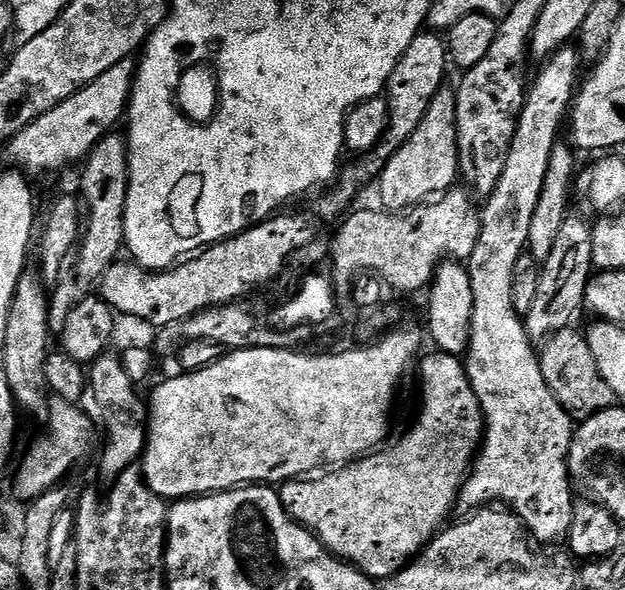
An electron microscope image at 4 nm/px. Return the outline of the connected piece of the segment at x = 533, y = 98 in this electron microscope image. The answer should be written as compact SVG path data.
M574 47L557 49L545 58L541 62L542 70L538 74L535 72L529 82L526 106L518 117L518 130L512 139L504 175L498 180L493 195L485 202L486 210L481 210L482 230L478 236L476 251L472 251L468 262L474 306L470 348L464 354L464 364L468 379L476 391L476 399L482 405L484 440L470 470L470 476L462 487L460 501L463 506L474 505L470 507L482 507L487 503L509 503L513 512L522 518L526 528L539 542L558 541L561 537L563 540L570 532L576 498L570 494L572 478L568 458L576 425L570 414L564 411L564 407L560 407L556 395L552 395L542 374L535 346L526 333L523 318L516 311L516 307L512 307L512 279L516 263L528 249L532 215L536 215L536 203L540 203L542 188L546 186L546 176L555 160L554 144L558 141L558 132L561 129L563 132L568 110L573 106L580 88L584 58L577 48L570 48Z

